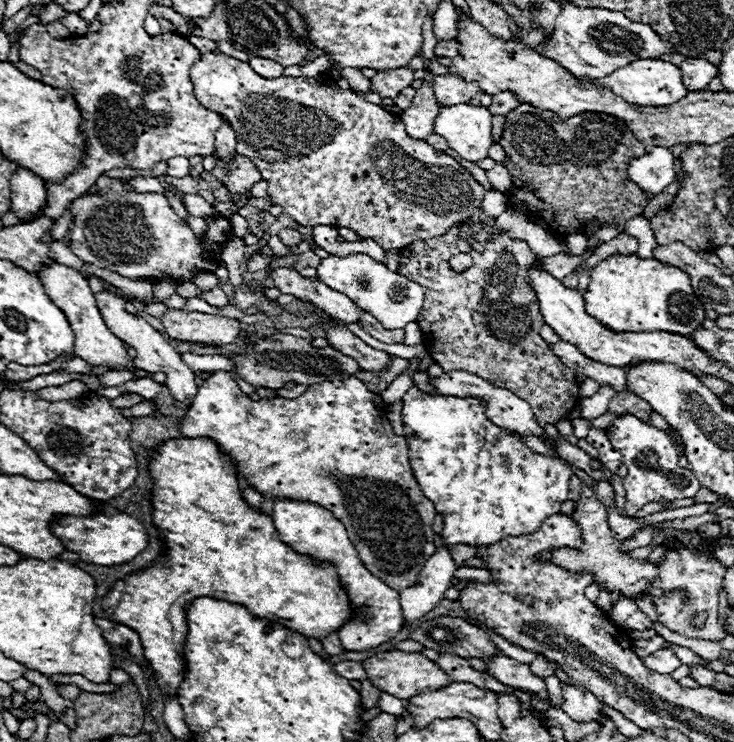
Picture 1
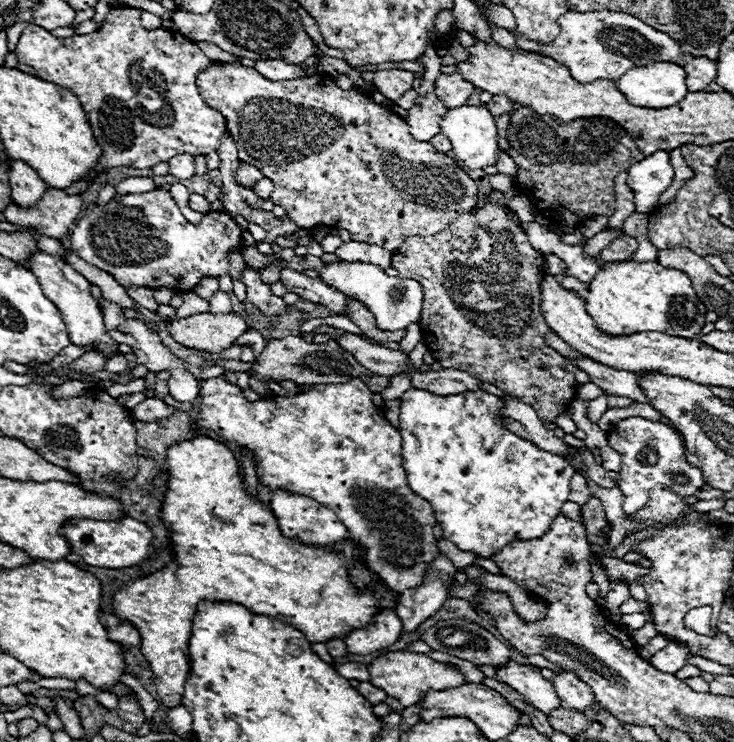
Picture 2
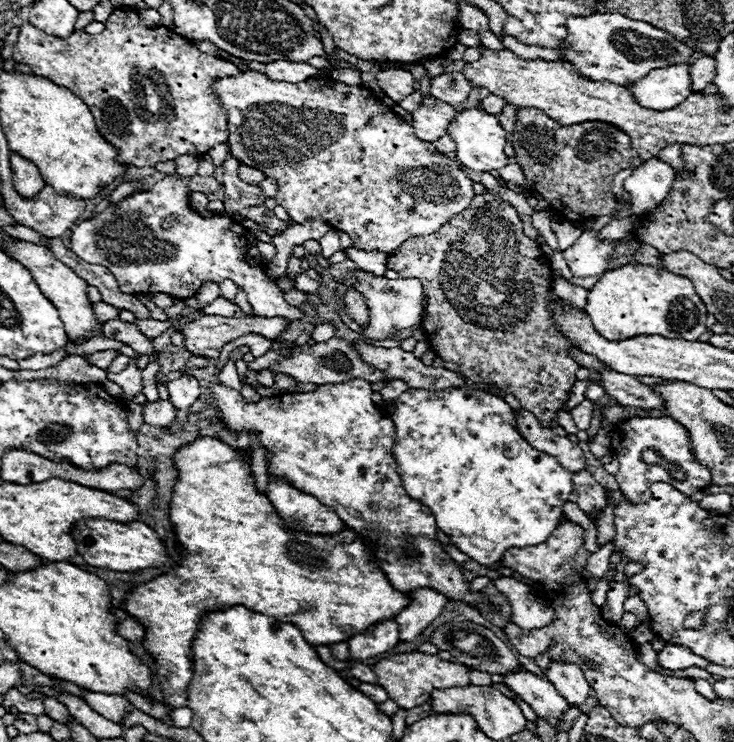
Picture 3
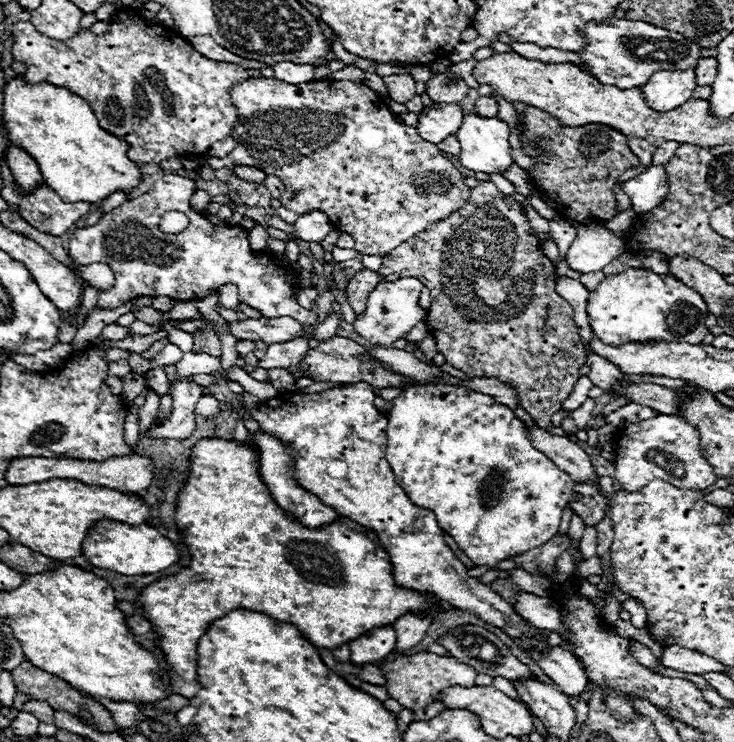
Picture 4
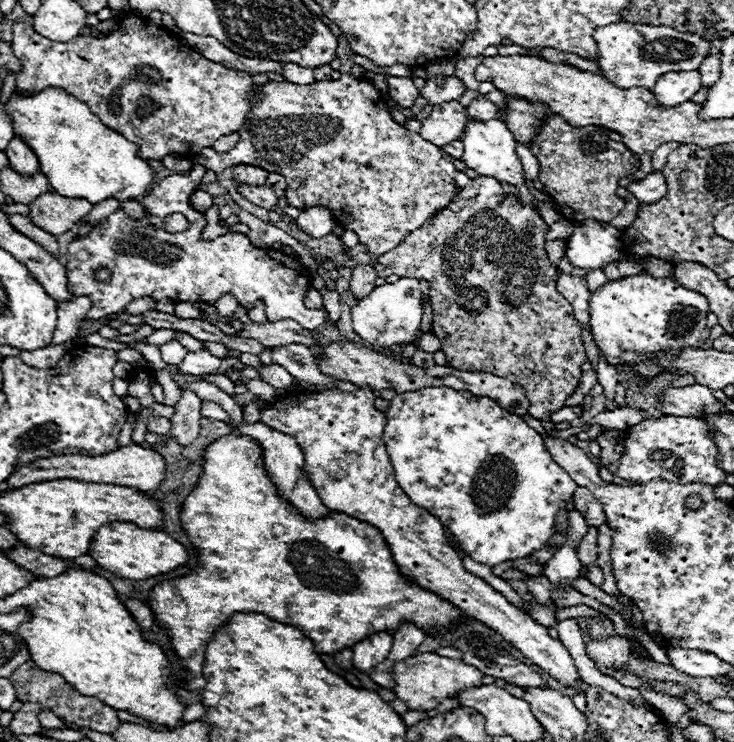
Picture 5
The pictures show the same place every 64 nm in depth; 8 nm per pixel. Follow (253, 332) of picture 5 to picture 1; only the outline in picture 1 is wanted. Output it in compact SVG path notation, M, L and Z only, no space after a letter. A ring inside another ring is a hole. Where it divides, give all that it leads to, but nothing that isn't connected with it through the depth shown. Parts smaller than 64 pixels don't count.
M168 310L160 320L170 338L208 346L230 344L238 338L242 330L242 324L234 318L202 312Z

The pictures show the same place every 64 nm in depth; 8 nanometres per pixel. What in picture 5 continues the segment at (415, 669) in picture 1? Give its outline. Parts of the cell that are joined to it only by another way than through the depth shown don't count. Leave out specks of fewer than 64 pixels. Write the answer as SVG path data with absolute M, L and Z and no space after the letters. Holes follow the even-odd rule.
M424 652L424 654L416 654L408 660L398 662L392 668L392 676L394 676L394 682L396 682L396 688L394 688L396 696L410 710L434 710L442 700L454 698L460 690L480 686L484 672L480 672L478 668L474 668L470 664L464 664L462 660L438 656L434 652Z

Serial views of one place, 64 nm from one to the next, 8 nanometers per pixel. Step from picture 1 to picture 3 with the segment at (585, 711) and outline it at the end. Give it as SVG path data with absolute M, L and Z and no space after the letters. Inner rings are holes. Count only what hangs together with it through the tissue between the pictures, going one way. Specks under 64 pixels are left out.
M552 660L546 668L546 678L552 680L556 690L568 700L568 704L582 706L584 700L590 696L590 684L584 678L584 672L578 668L578 664L564 662L564 660Z

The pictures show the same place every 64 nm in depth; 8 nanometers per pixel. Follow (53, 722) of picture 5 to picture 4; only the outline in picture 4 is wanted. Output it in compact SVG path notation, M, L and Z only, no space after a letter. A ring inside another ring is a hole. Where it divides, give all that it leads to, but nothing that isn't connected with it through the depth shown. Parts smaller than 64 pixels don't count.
M30 700L30 702L26 702L22 706L22 710L32 712L40 722L46 722L46 724L54 722L54 710L46 702L42 702L42 700Z

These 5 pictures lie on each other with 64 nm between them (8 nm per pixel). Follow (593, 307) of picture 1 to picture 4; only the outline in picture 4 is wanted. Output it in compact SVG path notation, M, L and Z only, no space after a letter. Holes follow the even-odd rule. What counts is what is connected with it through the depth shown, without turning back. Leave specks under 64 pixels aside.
M626 270L618 276L608 276L600 282L600 286L596 290L590 292L590 300L588 300L588 316L590 316L590 326L592 332L608 346L620 346L620 344L628 344L628 342L652 342L652 340L660 340L660 342L688 342L688 344L702 344L704 336L708 334L708 328L704 324L706 316L708 316L708 308L704 298L688 288L686 284L682 284L680 280L676 280L670 274L654 274L652 270Z

